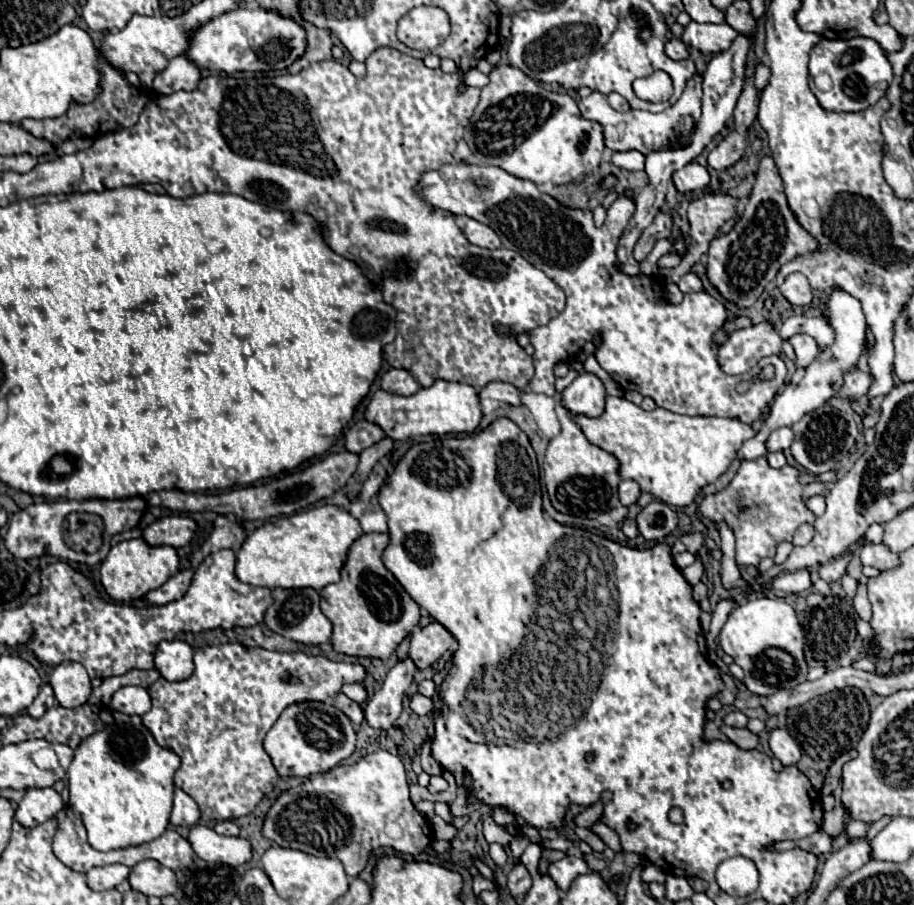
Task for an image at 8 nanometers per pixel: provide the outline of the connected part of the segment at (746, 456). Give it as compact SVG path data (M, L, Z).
M833 290L831 296L829 296L829 302L827 302L827 310L825 310L833 330L835 330L835 344L831 348L827 348L825 352L819 352L815 362L811 362L807 366L807 372L803 376L803 380L799 384L789 384L781 394L775 396L771 408L769 408L769 416L767 420L763 422L761 430L757 432L755 438L747 440L739 452L737 452L737 458L739 460L757 460L759 456L767 456L767 436L771 436L771 432L775 428L781 428L781 426L793 426L795 422L799 422L807 412L813 412L815 408L823 406L829 398L835 396L837 388L841 386L843 382L843 374L849 372L861 352L863 352L863 344L865 344L865 316L863 316L863 310L861 310L861 304L859 300L855 300L851 294L847 294L845 290Z

